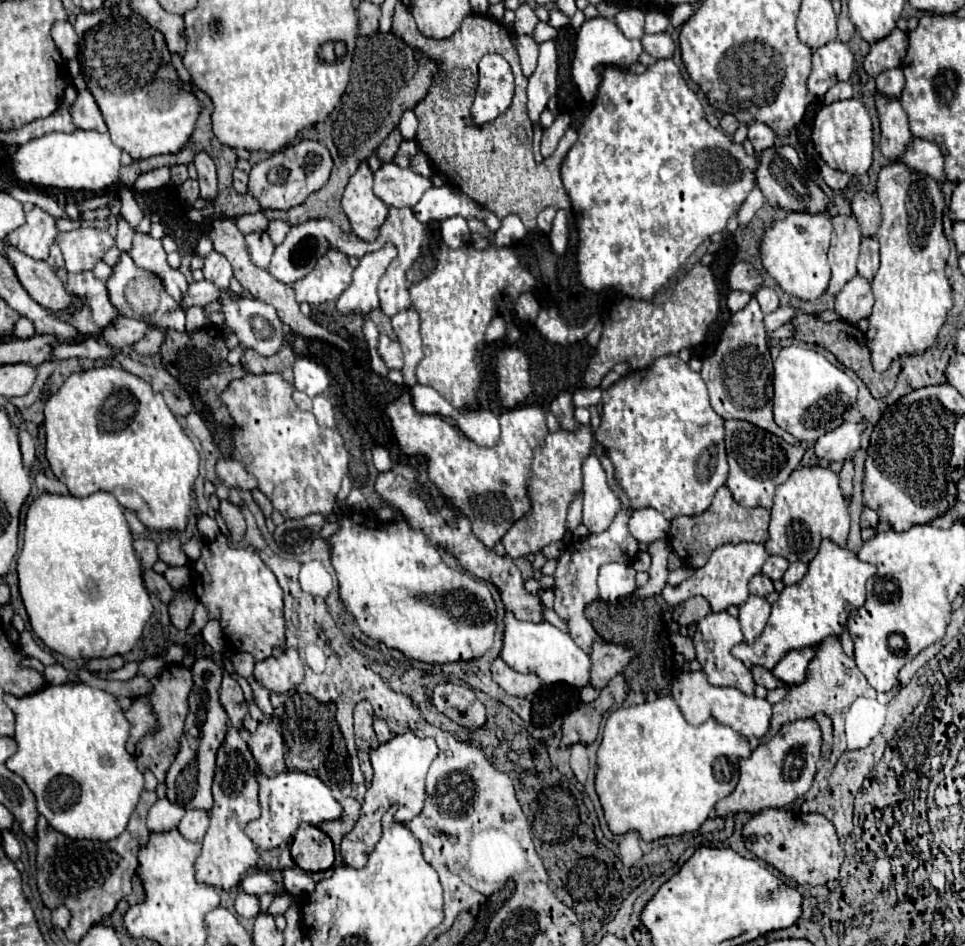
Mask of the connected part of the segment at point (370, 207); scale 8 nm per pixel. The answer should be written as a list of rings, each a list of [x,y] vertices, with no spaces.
[[[362,162],[356,174],[350,178],[342,196],[342,208],[352,224],[352,232],[360,240],[374,242],[378,238],[388,216],[388,206],[374,196],[372,170],[366,162]]]

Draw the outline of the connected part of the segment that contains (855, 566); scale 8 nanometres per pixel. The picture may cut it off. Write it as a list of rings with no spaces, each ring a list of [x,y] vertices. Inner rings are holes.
[[[822,540],[818,554],[808,566],[806,576],[780,592],[780,602],[772,604],[770,620],[764,632],[754,642],[740,642],[732,654],[746,664],[746,668],[764,666],[772,670],[790,650],[818,646],[828,636],[840,636],[848,616],[858,612],[866,600],[866,580],[874,576],[876,566],[862,562],[856,552],[840,548],[832,540]]]

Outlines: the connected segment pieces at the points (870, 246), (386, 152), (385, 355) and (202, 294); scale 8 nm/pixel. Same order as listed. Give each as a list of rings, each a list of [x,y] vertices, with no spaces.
[[[864,238],[860,258],[858,258],[858,276],[872,280],[878,272],[878,264],[880,264],[878,240],[876,238]]]
[[[394,128],[394,132],[390,132],[390,136],[388,136],[388,138],[380,144],[380,148],[376,150],[376,154],[378,154],[378,158],[380,158],[380,162],[382,162],[382,164],[386,164],[386,162],[392,162],[392,160],[394,160],[394,156],[396,156],[396,152],[398,152],[400,142],[402,142],[400,130],[398,130],[398,128]]]
[[[380,334],[378,354],[380,354],[380,358],[384,360],[384,364],[386,364],[390,370],[392,370],[392,368],[400,370],[400,368],[404,366],[404,356],[402,356],[400,346],[398,346],[394,340],[390,340],[386,334]]]
[[[202,280],[202,282],[194,282],[188,288],[186,300],[182,304],[182,308],[190,308],[190,306],[208,306],[212,302],[216,302],[220,296],[220,288],[214,282]]]

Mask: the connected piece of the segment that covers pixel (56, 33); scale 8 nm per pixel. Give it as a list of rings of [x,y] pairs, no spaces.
[[[56,22],[52,26],[50,34],[52,34],[52,40],[54,40],[54,44],[60,50],[60,54],[62,54],[64,60],[70,60],[74,54],[78,53],[76,45],[78,38],[76,38],[76,32],[74,32],[74,28],[72,28],[70,22]]]

